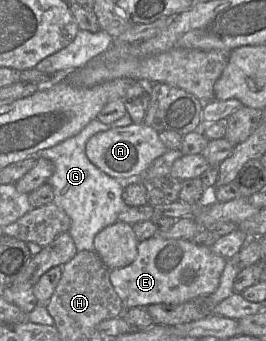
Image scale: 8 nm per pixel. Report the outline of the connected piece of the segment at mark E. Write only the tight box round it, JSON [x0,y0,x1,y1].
[109,234,226,309]

